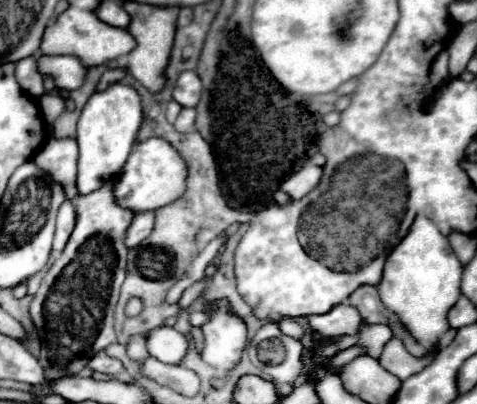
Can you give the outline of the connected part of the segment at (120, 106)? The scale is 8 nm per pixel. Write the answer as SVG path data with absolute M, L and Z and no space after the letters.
M113 83L101 93L93 93L77 123L79 143L79 167L77 167L77 191L87 195L99 189L103 179L113 179L127 161L131 147L135 145L139 125L143 121L141 99L137 91L125 83Z

